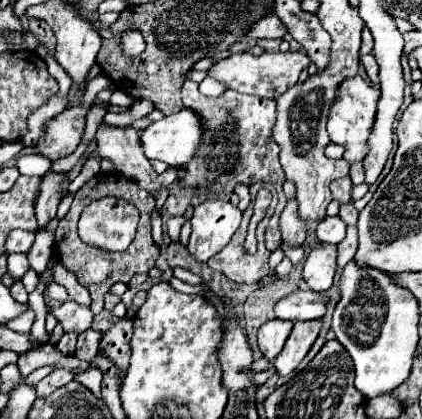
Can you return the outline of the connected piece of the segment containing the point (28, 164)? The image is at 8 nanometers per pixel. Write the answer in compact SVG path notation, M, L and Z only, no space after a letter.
M24 155L16 164L21 175L42 177L51 167L51 161L40 155Z

